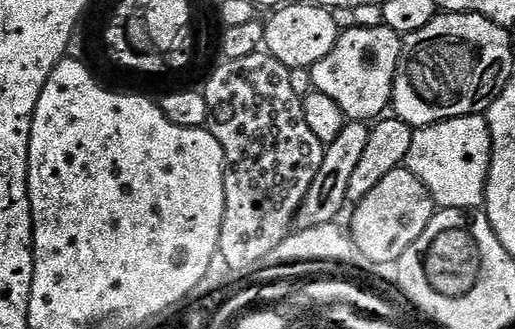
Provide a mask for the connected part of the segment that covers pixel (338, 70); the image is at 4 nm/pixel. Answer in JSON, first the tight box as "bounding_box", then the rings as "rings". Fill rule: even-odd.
{"bounding_box":[311,23,403,123],"rings":[[[383,23],[376,24],[362,24],[358,28],[344,30],[338,36],[331,55],[327,55],[327,59],[319,59],[311,70],[314,90],[335,99],[350,121],[369,123],[380,118],[390,108],[393,99],[393,84],[397,68],[401,66],[403,37]]]}

